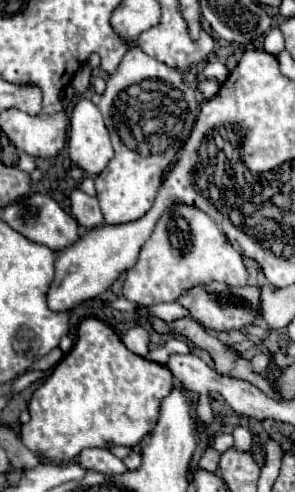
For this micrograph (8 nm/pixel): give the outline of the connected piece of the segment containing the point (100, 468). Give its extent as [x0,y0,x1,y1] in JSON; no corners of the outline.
[77,448,127,476]

